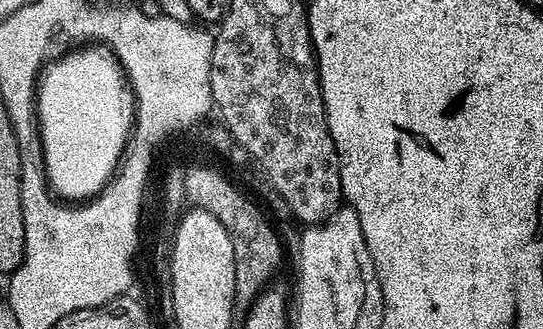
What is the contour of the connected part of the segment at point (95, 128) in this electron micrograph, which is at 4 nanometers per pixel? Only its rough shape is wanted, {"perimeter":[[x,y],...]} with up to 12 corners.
{"perimeter":[[113,50],[44,67],[35,93],[46,181],[92,199],[136,113]]}

